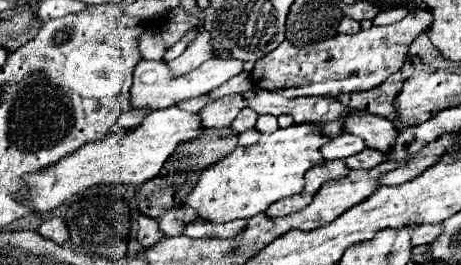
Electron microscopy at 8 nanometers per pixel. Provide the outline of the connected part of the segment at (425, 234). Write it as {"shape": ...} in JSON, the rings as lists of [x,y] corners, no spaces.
{"shape":[[[420,225],[418,229],[412,231],[410,243],[412,243],[412,247],[428,245],[430,241],[434,241],[434,237],[438,237],[438,233],[440,233],[440,225]]]}

